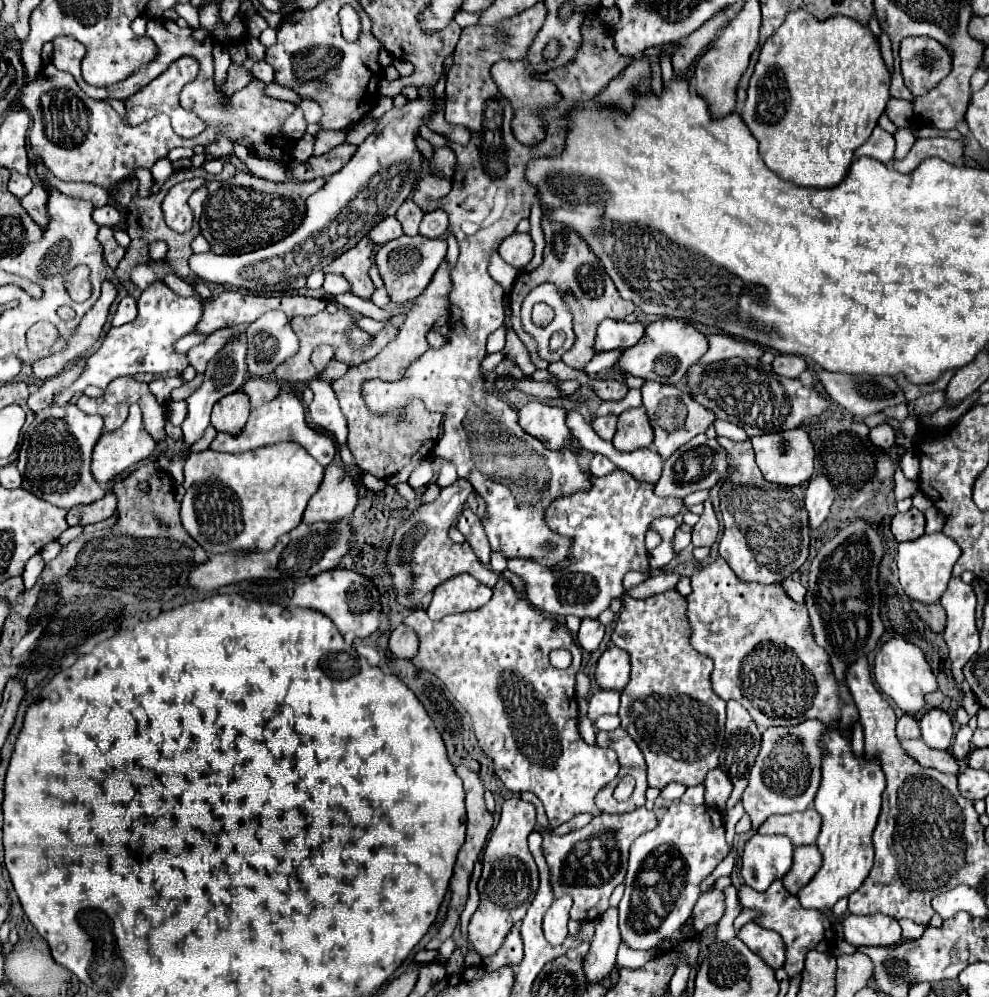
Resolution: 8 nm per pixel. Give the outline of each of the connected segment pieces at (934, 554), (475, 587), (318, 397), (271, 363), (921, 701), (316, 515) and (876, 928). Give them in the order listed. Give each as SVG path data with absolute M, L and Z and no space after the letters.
M933 533L923 535L915 541L899 543L897 549L897 567L899 567L899 583L909 599L915 599L919 603L937 603L947 589L947 581L951 579L953 565L961 557L959 545L955 545L945 533Z
M461 573L441 583L433 591L433 599L427 607L427 615L431 619L441 619L451 613L475 611L483 607L491 599L491 589L471 577L469 573Z
M311 379L307 387L315 393L313 403L309 405L309 417L315 427L331 433L341 447L347 445L347 421L339 409L339 401L329 383Z
M269 311L247 325L247 369L251 377L269 377L275 367L299 351L299 339L281 311Z
M893 637L889 639L875 657L875 681L881 687L881 691L885 695L889 695L897 707L907 713L907 715L917 715L919 711L925 709L925 695L937 691L937 679L929 667L929 663L925 661L923 651L905 641L903 637Z
M343 465L325 467L325 479L319 491L309 499L303 523L337 523L349 519L357 505L357 487Z
M847 915L843 935L855 947L889 947L901 941L901 927L889 915Z

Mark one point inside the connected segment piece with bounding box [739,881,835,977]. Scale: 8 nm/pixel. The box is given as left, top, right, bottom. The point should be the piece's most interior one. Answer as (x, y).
(803, 930)

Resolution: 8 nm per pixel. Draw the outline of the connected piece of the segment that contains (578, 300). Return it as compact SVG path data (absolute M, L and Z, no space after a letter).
M549 213L543 215L543 233L545 233L545 253L543 253L543 263L531 271L527 275L527 271L519 273L519 277L513 283L513 289L509 293L509 303L511 303L511 323L515 333L519 335L519 339L527 345L527 349L531 351L533 363L541 370L548 368L548 363L538 357L537 343L529 335L523 331L521 327L521 319L519 319L519 309L521 309L521 301L527 297L527 293L541 285L541 283L555 283L563 295L563 299L567 301L567 305L571 307L573 313L573 331L577 335L575 345L571 347L571 351L563 355L563 362L573 369L581 369L587 361L591 361L597 351L593 349L595 345L595 335L597 335L597 325L603 319L615 319L615 321L623 321L629 313L635 311L633 301L625 301L619 297L615 283L611 281L611 277L605 273L601 261L595 257L595 253L589 249L589 245L585 245L585 241L581 241L581 237L577 237L577 233L573 233L573 229L569 229L569 225L561 225L555 221L549 221Z

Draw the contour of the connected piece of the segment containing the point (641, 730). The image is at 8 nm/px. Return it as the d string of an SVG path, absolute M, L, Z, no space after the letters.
M671 589L671 591L665 591L665 593L659 593L659 595L653 595L649 599L633 599L633 597L623 597L621 599L623 607L619 611L619 617L617 617L617 623L615 623L615 629L613 629L613 635L611 635L611 643L623 651L629 653L631 657L631 681L629 685L623 689L621 693L621 709L619 709L619 717L621 717L621 727L633 737L633 741L639 745L639 749L643 751L645 755L645 761L647 761L647 783L649 787L655 787L655 789L665 789L667 783L673 783L673 781L679 781L687 787L691 785L699 785L703 783L707 771L715 769L717 767L717 757L719 757L719 751L721 751L721 745L723 745L723 737L725 737L725 701L721 697L717 697L717 693L713 693L711 689L711 671L713 671L713 663L709 657L697 653L691 649L689 645L689 627L687 627L687 601L685 597Z

